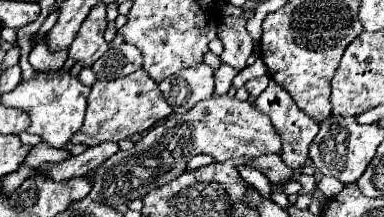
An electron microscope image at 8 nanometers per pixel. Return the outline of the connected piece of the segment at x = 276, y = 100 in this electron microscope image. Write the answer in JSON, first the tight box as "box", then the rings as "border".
{"box":[254,81,318,171],"border":[[[270,81],[268,89],[254,101],[256,109],[264,111],[264,115],[270,117],[274,129],[278,131],[278,135],[282,137],[282,161],[290,167],[290,169],[296,169],[300,171],[308,159],[308,145],[312,143],[314,135],[316,135],[316,129],[318,129],[318,123],[314,123],[306,113],[300,113],[300,109],[296,109],[296,103],[292,101],[292,97],[288,97],[288,93],[284,93],[284,89],[280,89],[280,85],[276,85],[274,81]]]}

